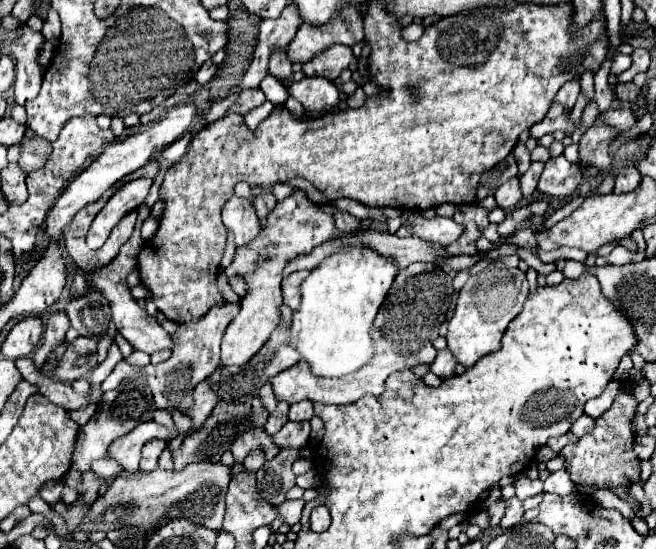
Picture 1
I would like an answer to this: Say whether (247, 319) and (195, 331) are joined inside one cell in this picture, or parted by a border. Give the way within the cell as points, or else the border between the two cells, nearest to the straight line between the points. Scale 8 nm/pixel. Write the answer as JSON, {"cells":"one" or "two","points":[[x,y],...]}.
{"cells":"two","points":[[220,366],[222,338],[229,323],[239,314],[240,302]]}

